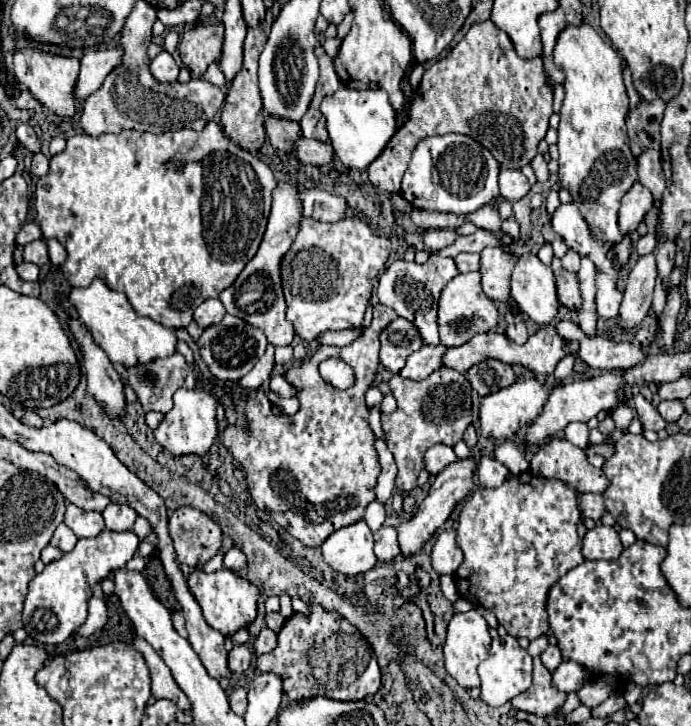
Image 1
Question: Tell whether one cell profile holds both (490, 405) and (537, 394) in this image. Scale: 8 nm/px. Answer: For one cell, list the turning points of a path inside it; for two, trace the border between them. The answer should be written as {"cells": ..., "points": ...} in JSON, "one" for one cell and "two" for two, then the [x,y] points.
{"cells":"one","points":[[498,411]]}

